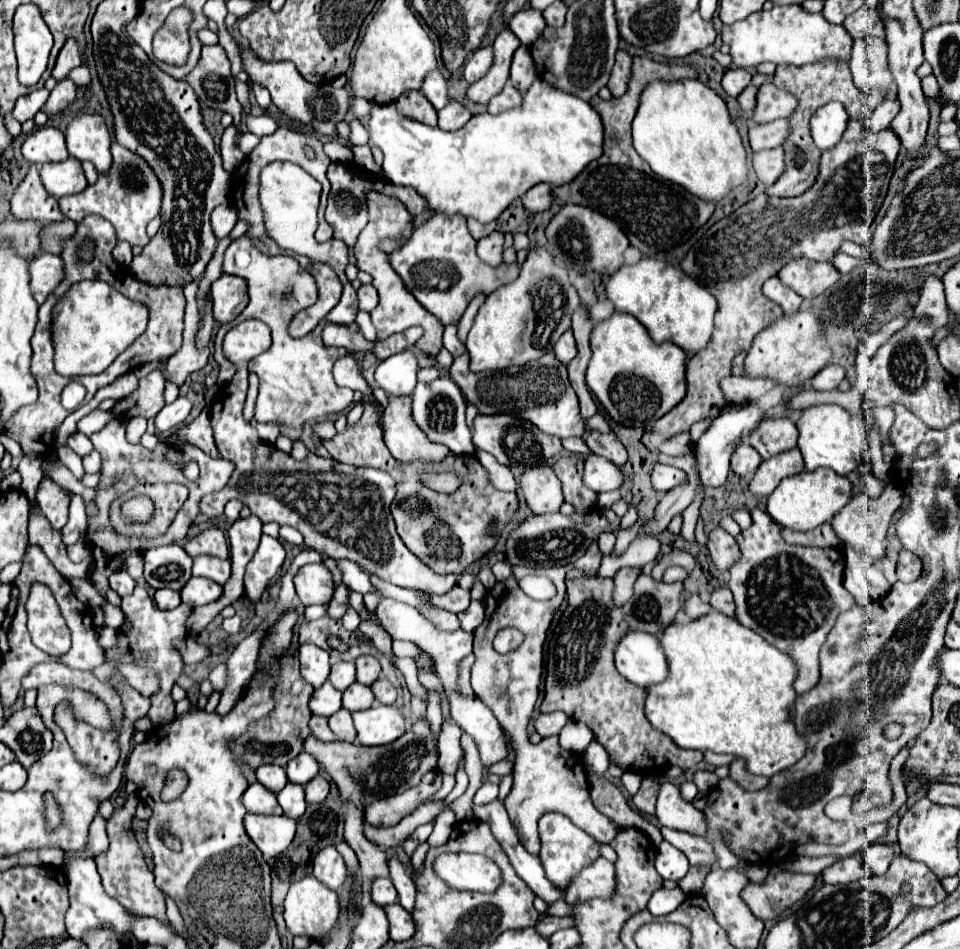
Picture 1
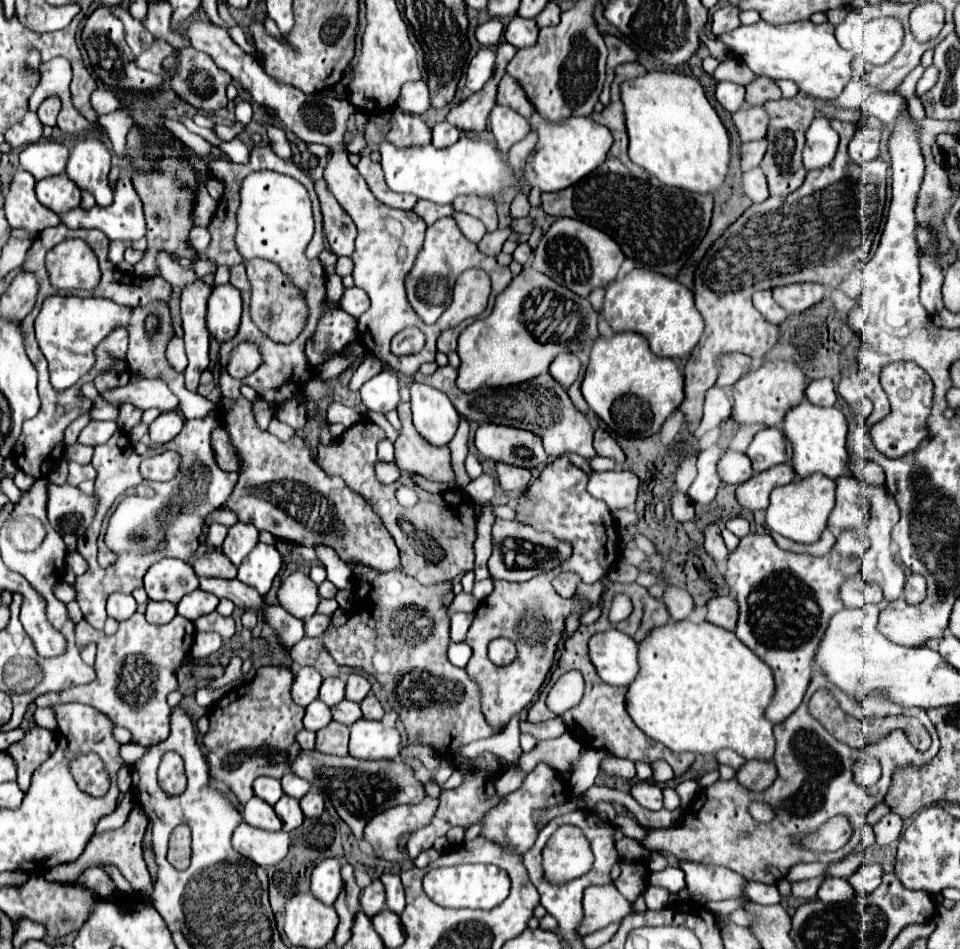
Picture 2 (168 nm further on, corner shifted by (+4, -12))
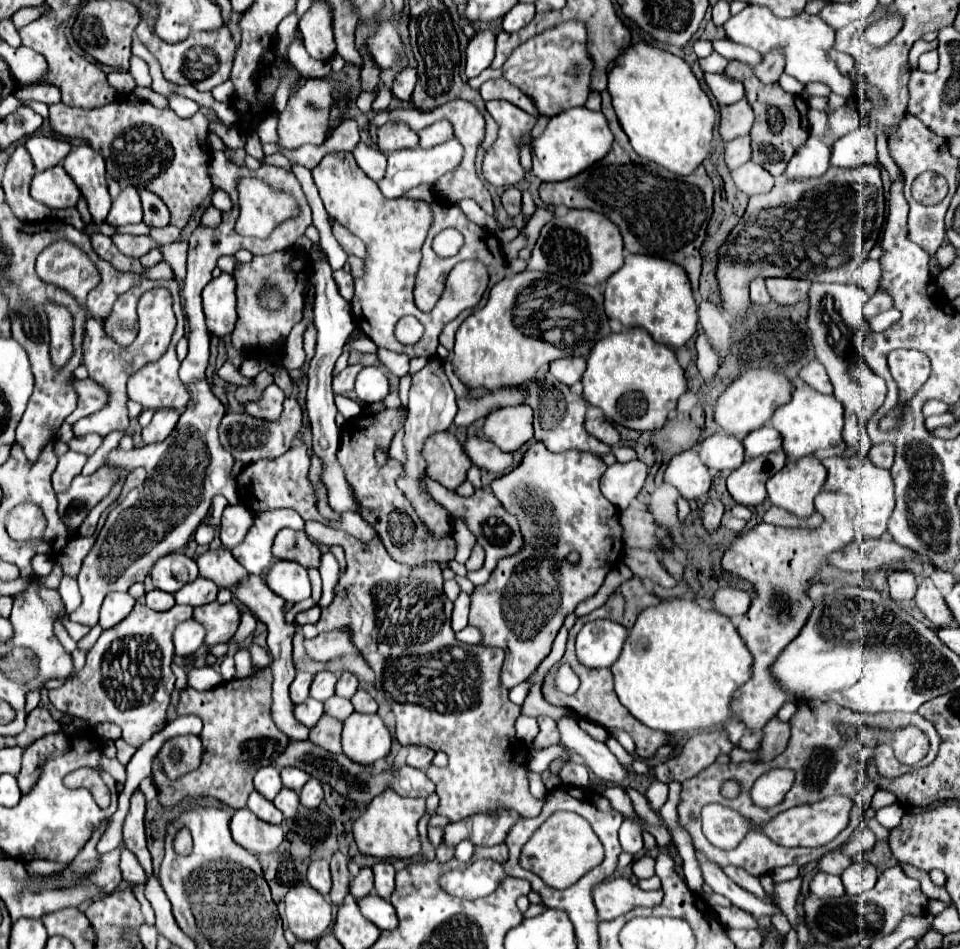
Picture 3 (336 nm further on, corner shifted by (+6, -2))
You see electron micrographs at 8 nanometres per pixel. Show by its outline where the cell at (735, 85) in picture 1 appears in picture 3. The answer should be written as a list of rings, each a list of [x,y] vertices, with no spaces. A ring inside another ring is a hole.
[[[705,74],[705,82],[711,94],[715,96],[715,100],[719,102],[719,106],[735,104],[745,96],[743,84],[735,78],[729,78],[727,74]]]

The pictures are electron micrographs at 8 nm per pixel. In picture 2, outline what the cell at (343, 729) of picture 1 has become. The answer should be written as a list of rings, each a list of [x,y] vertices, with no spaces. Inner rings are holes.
[[[331,722],[329,726],[317,732],[317,750],[335,756],[347,756],[347,742],[349,742],[349,728],[339,722]]]

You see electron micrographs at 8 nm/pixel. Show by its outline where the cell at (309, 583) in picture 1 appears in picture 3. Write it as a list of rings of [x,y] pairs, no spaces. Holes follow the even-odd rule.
[[[277,560],[265,578],[267,586],[287,602],[301,602],[311,598],[311,582],[307,570],[297,562]]]

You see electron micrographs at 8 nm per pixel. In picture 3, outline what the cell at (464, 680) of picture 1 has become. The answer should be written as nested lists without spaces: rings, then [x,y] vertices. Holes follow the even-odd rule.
[[[307,522],[305,532],[311,540],[319,544],[341,544],[347,556],[347,572],[339,578],[335,586],[333,602],[323,608],[321,620],[317,624],[305,624],[301,630],[305,638],[313,638],[321,632],[333,630],[335,626],[349,626],[353,632],[353,644],[359,648],[365,662],[377,676],[377,684],[385,698],[393,706],[397,716],[397,740],[407,744],[427,746],[431,750],[443,750],[449,756],[445,768],[429,768],[427,776],[435,782],[437,794],[441,798],[437,814],[447,816],[451,822],[459,822],[473,814],[487,814],[497,808],[511,808],[521,816],[537,816],[541,812],[543,800],[535,800],[529,792],[527,780],[527,746],[515,736],[515,720],[521,708],[511,704],[507,692],[499,686],[503,648],[483,648],[483,644],[463,644],[455,638],[451,628],[453,602],[443,592],[443,578],[439,564],[419,564],[407,566],[395,562],[379,538],[363,544],[353,536],[325,526],[321,522]]]

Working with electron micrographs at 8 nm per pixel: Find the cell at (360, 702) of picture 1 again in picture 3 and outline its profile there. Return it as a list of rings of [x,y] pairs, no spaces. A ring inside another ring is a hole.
[[[331,696],[331,698],[325,700],[323,704],[325,704],[325,714],[331,716],[331,718],[337,718],[337,720],[341,720],[341,722],[353,714],[353,704],[351,704],[347,698]]]

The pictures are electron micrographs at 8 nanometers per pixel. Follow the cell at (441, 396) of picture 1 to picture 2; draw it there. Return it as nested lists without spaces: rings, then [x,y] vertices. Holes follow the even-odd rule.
[[[413,382],[411,410],[415,430],[433,446],[447,446],[447,442],[455,436],[459,412],[443,392],[427,384]]]

